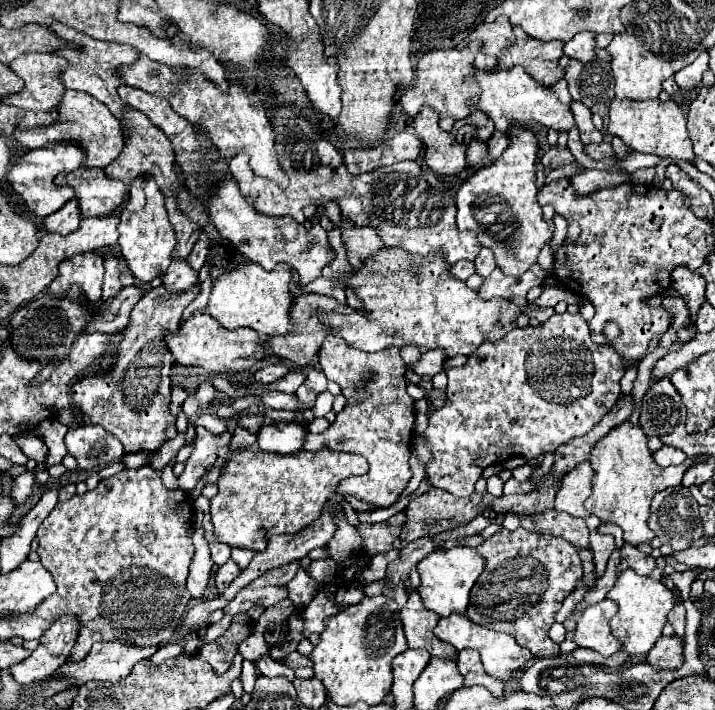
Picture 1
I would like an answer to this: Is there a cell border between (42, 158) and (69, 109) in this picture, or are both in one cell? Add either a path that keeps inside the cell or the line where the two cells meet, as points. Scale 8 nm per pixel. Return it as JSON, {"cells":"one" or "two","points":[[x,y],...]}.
{"cells":"two","points":[[24,150],[35,150],[55,143],[75,143],[85,151],[85,158],[81,167]]}

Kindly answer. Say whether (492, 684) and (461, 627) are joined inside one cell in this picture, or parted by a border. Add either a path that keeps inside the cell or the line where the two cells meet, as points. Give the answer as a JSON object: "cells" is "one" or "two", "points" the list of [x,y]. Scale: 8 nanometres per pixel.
{"cells":"two","points":[[459,651],[465,649],[477,650],[480,653],[486,672],[504,683]]}

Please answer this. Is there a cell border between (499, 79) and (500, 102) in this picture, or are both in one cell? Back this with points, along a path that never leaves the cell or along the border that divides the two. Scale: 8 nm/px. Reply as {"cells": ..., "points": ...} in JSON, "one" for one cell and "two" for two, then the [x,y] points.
{"cells":"one","points":[[497,91]]}

